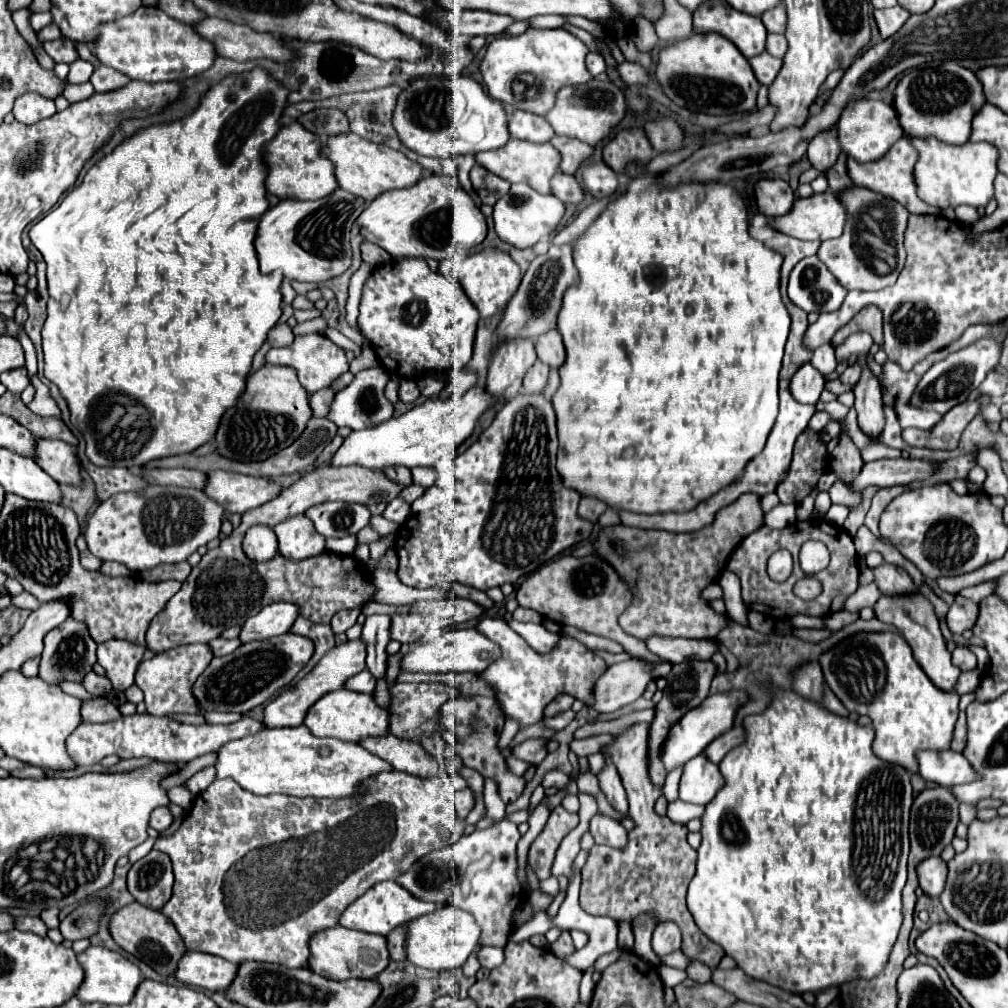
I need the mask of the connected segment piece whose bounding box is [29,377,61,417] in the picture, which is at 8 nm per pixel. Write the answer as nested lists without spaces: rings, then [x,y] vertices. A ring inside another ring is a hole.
[[[33,377],[33,385],[37,389],[35,393],[35,399],[29,403],[29,409],[37,415],[53,415],[53,417],[61,417],[61,411],[57,407],[57,403],[51,399],[51,393],[49,393],[49,387],[43,385],[37,377]]]

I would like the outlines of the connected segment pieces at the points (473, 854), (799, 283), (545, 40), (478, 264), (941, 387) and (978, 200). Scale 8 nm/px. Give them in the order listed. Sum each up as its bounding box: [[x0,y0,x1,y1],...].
[[395,819,525,945],[789,255,845,313],[479,29,591,115],[453,249,521,317],[909,339,1001,415],[911,137,997,209]]

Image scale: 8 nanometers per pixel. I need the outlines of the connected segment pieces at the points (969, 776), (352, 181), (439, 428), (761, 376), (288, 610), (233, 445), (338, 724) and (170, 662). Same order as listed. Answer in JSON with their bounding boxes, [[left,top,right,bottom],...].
[[917,749,977,787],[325,133,423,203],[327,387,497,471],[553,161,791,513],[239,601,299,643],[215,365,313,461],[303,689,389,743],[135,643,243,725]]

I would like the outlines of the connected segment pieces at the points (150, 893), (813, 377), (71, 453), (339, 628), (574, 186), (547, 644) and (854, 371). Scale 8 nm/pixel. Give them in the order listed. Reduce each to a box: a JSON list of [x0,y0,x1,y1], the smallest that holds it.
[[127,851,173,909],[789,363,825,405],[37,439,83,487],[331,609,361,633],[551,173,583,203],[509,619,559,653],[839,363,861,385]]

